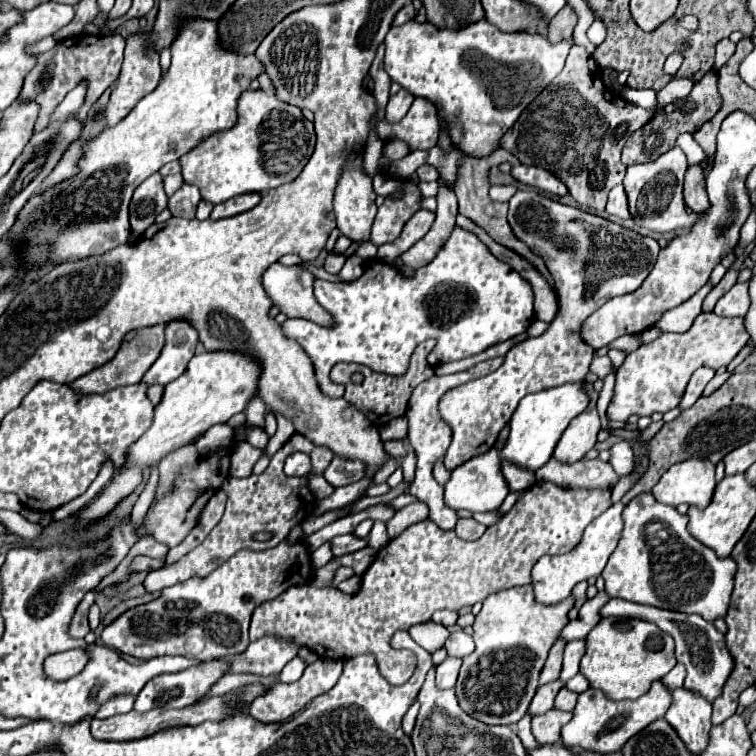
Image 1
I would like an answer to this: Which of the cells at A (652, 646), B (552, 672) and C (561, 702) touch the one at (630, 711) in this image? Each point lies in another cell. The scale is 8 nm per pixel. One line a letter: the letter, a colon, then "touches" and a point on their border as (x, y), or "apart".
A: touches (625, 698)
B: apart
C: touches (575, 702)

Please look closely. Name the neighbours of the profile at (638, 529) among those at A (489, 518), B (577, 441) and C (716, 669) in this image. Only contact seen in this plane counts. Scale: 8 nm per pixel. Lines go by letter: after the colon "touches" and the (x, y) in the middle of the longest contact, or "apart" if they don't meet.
A: apart
B: apart
C: touches (661, 608)

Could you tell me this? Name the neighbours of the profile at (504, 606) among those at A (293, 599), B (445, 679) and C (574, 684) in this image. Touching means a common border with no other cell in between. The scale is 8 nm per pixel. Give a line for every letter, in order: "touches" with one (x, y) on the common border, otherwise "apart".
A: touches (504, 589)
B: touches (458, 673)
C: apart

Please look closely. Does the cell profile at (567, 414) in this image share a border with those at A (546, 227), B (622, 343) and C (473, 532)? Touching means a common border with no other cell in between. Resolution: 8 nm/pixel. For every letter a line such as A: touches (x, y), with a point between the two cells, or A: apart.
A: touches (537, 392)
B: apart
C: apart

